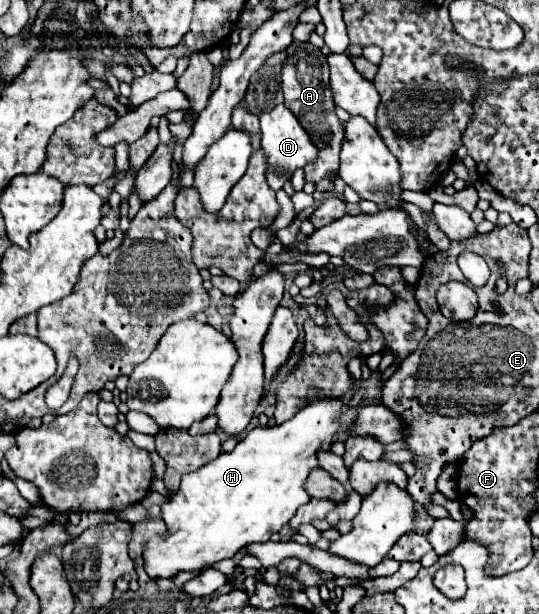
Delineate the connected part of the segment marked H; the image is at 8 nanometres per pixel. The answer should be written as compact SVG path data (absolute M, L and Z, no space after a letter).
M311 396L309 404L301 408L289 422L275 428L251 430L231 452L221 452L215 460L207 462L193 474L181 480L177 496L173 494L161 506L161 520L167 526L165 536L153 536L147 540L143 550L143 562L149 578L173 578L179 572L203 572L205 568L233 558L237 552L253 542L267 542L271 534L279 532L297 512L299 506L311 498L305 494L305 478L313 468L319 466L317 450L331 448L337 432L337 412L345 404L335 398Z

